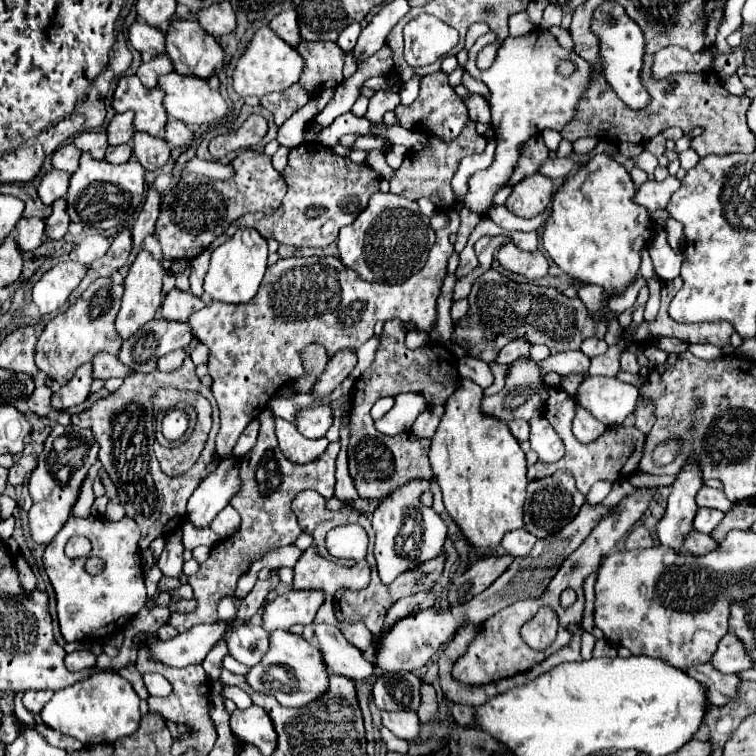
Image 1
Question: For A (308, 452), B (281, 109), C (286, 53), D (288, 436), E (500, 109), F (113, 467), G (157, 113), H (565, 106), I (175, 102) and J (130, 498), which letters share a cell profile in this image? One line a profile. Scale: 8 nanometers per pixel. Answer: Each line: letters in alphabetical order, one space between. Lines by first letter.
A D
B
C
E H
F J
G
I

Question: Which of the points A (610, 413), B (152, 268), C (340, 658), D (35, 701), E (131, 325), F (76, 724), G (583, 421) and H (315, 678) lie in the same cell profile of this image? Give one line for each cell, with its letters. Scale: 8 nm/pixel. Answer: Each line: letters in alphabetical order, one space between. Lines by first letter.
A
B E
C
D
F
G
H

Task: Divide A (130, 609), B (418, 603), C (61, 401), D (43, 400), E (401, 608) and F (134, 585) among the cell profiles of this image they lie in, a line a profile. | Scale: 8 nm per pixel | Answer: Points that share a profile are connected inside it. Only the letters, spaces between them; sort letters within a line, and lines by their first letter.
A F
B E
C
D

